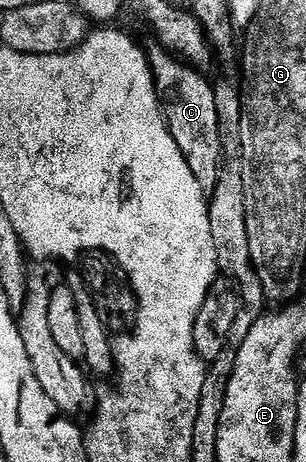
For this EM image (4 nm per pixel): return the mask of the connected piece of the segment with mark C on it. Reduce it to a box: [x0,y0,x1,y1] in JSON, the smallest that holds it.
[148,48,224,192]

